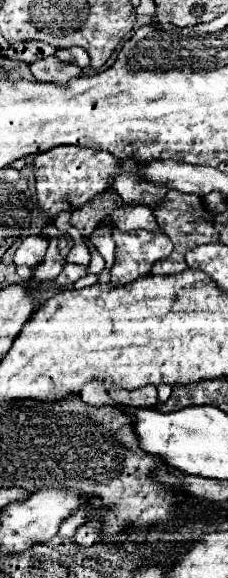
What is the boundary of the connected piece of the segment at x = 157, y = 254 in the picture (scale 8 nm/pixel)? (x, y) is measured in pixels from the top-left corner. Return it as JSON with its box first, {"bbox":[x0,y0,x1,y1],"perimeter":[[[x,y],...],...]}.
{"bbox":[105,223,173,287],"perimeter":[[[107,223],[105,227],[111,229],[111,237],[115,241],[115,265],[111,267],[111,285],[115,287],[147,277],[153,263],[165,259],[173,251],[173,243],[161,229],[123,233],[113,223]]]}

